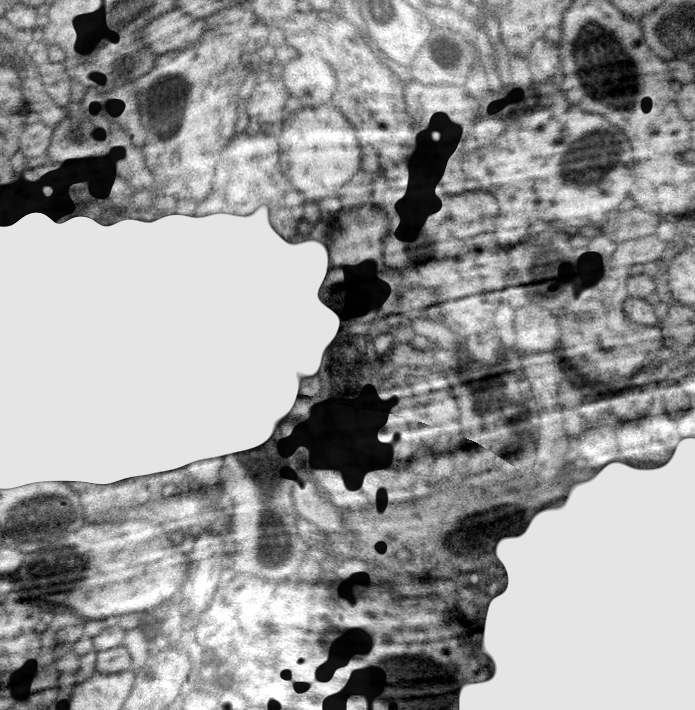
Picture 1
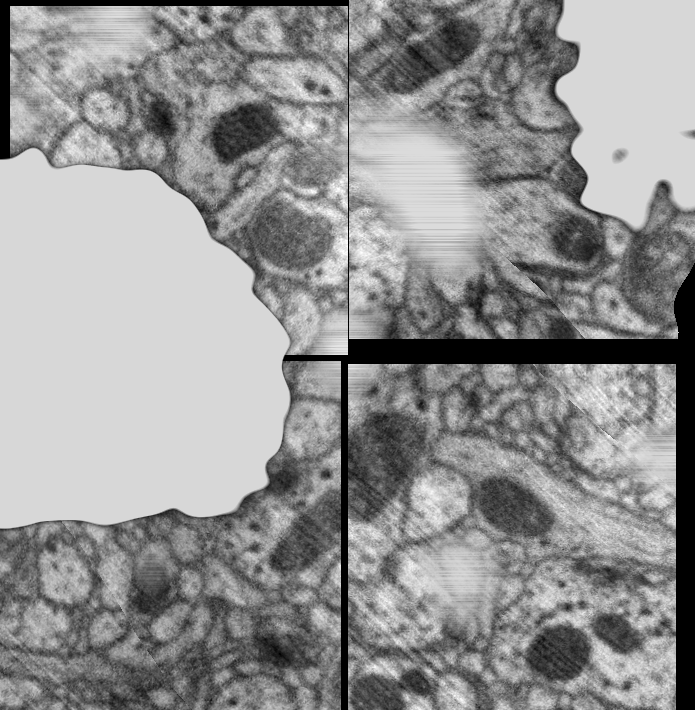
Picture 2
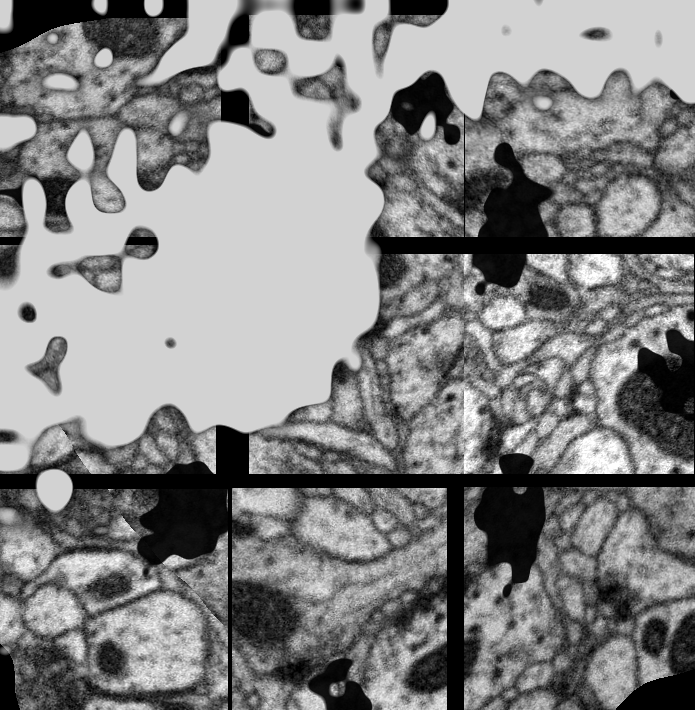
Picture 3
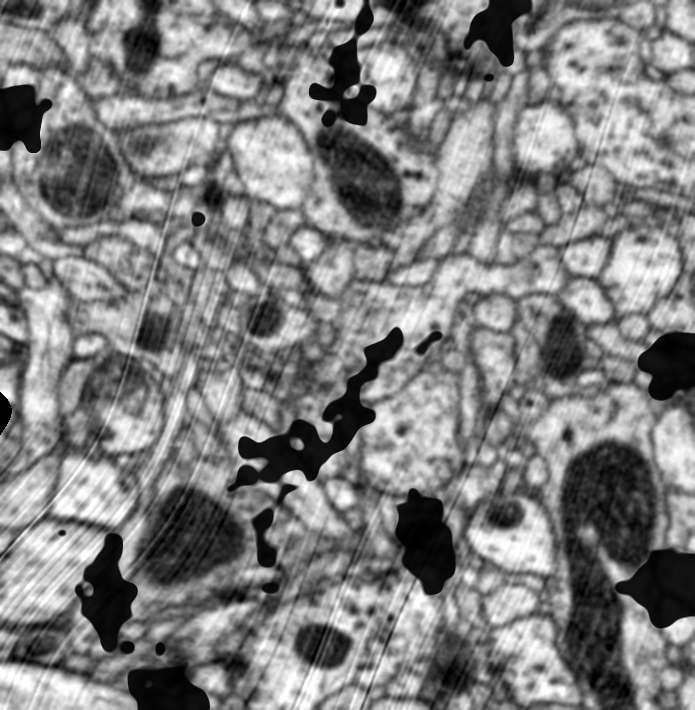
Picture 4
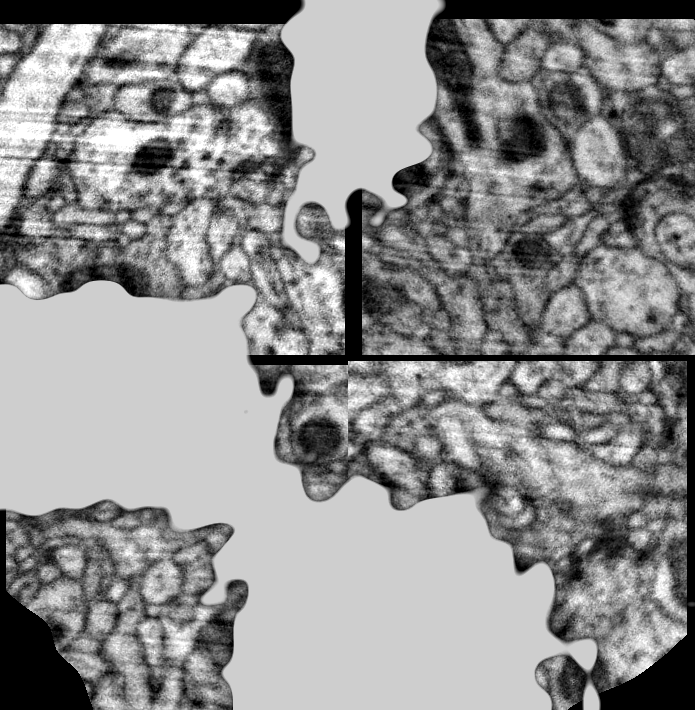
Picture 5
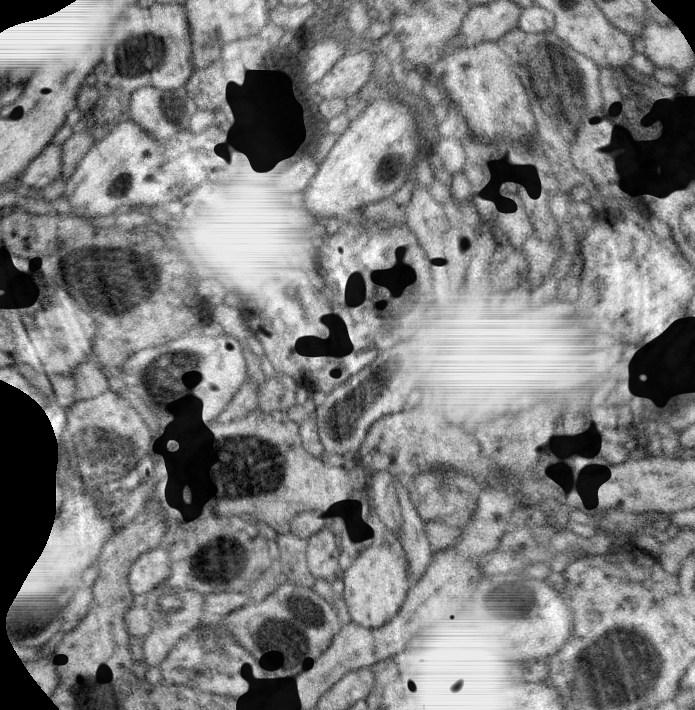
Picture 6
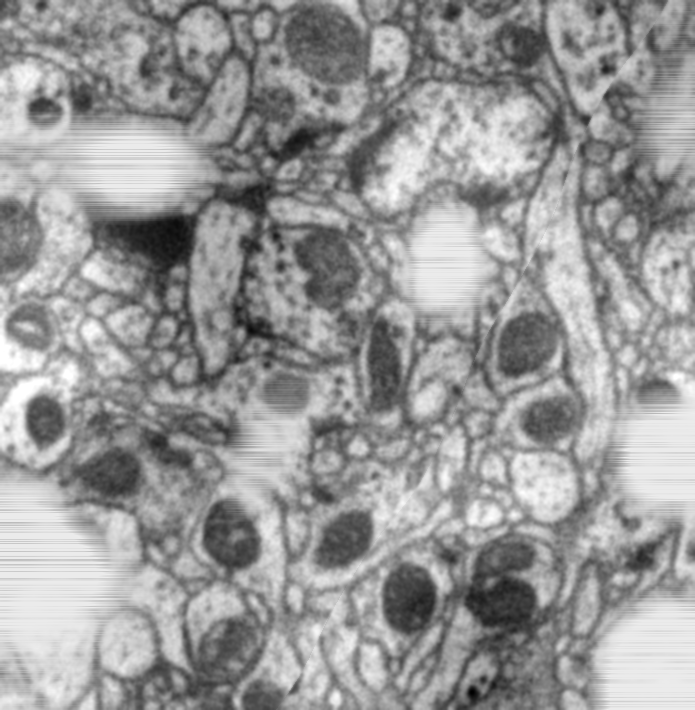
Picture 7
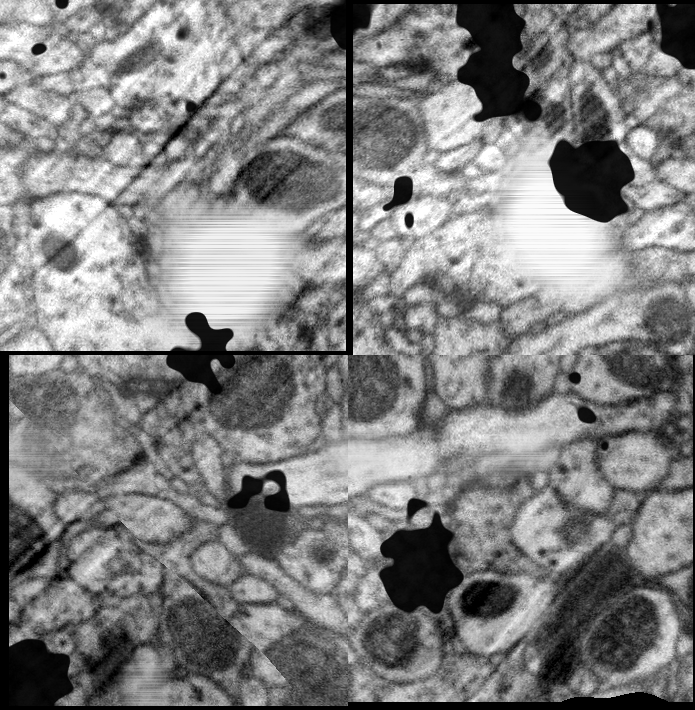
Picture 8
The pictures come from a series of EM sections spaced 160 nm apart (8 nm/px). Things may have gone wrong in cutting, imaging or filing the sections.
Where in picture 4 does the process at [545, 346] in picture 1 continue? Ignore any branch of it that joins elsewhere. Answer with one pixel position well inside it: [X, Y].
[499, 313]

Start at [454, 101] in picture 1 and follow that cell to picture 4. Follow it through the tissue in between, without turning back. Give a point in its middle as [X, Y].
[381, 78]

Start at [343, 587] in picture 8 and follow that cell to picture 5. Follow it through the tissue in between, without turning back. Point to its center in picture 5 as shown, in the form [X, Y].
[222, 229]

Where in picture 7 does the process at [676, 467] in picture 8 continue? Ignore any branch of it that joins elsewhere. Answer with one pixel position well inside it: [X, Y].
[112, 694]

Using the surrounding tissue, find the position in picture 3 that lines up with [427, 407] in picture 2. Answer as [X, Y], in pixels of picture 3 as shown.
[626, 379]

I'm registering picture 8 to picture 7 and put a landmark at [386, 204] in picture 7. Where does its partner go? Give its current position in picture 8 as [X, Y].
[164, 343]

